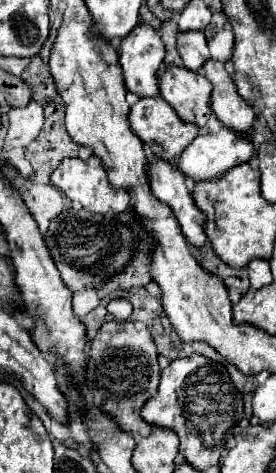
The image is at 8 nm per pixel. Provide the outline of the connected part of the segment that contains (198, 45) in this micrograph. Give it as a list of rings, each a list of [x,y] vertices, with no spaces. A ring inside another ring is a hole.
[[[179,32],[177,34],[177,50],[185,68],[197,72],[209,60],[209,48],[203,32]]]

